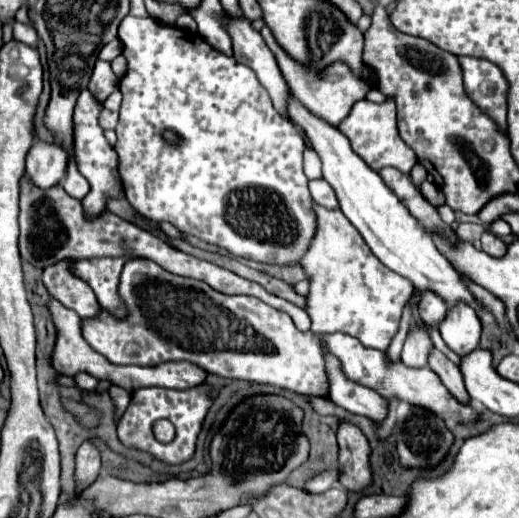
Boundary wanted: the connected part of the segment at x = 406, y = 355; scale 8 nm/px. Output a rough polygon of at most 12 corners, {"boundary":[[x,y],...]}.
{"boundary":[[417,321],[405,339],[401,361],[427,367],[433,341],[429,325]]}

